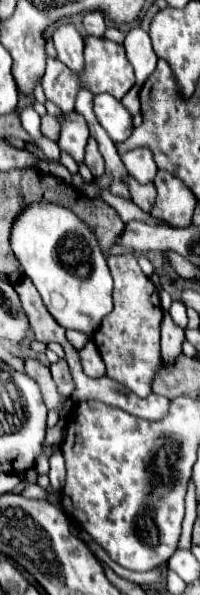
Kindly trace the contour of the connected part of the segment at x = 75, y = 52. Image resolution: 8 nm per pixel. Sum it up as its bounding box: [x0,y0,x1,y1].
[53,24,83,72]

